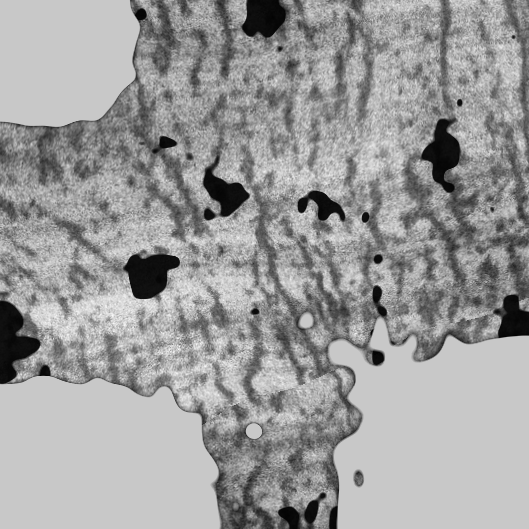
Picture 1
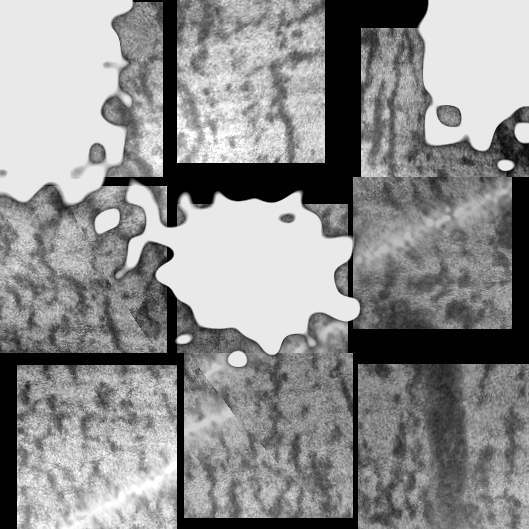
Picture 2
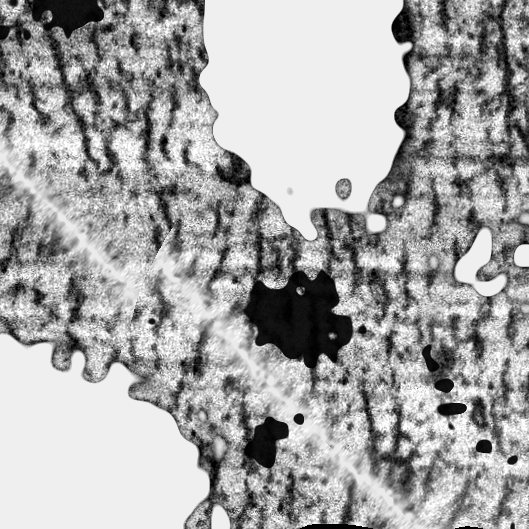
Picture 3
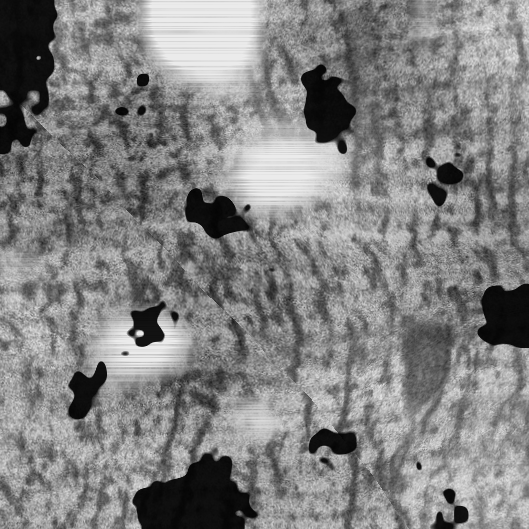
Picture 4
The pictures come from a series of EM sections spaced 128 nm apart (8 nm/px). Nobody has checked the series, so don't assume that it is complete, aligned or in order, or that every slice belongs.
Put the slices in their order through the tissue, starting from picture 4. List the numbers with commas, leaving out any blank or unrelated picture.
4, 3, 2, 1

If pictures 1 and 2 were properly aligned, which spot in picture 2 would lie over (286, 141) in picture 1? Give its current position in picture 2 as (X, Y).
(266, 96)

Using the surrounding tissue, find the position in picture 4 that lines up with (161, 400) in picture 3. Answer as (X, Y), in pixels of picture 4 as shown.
(153, 437)

